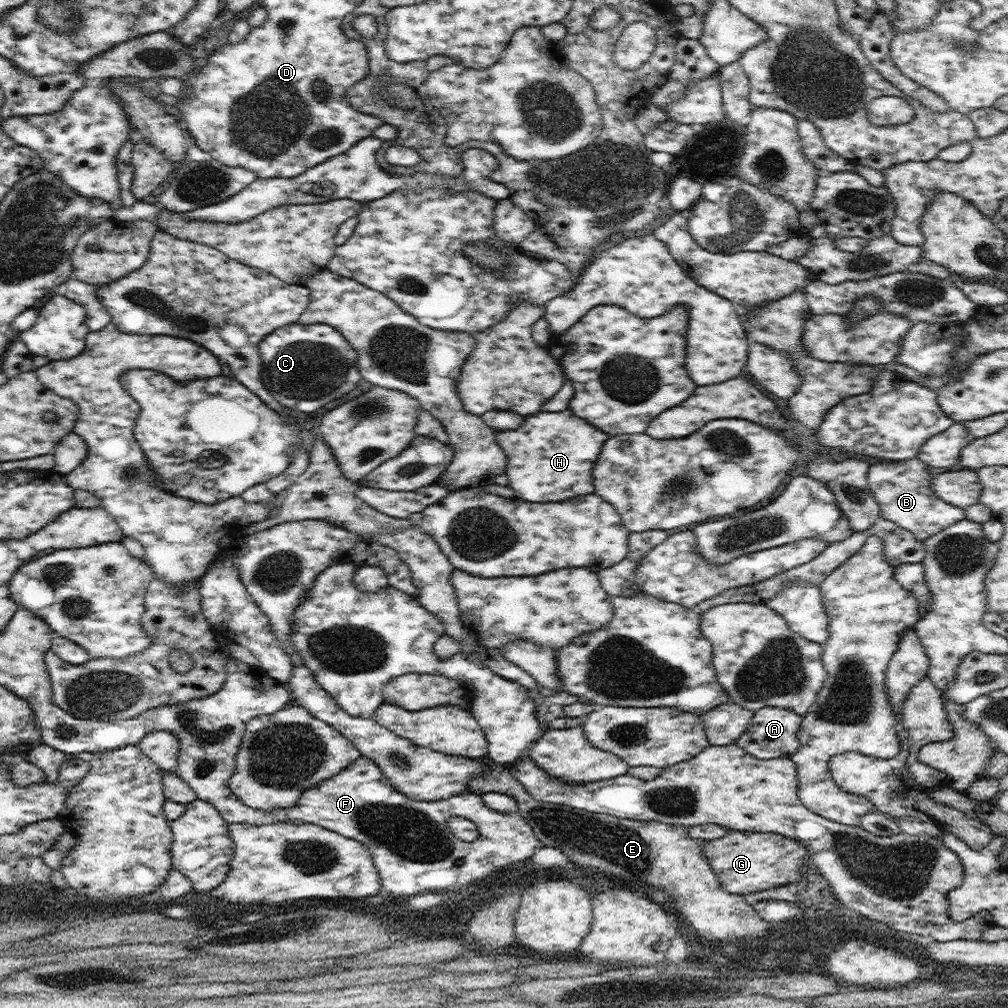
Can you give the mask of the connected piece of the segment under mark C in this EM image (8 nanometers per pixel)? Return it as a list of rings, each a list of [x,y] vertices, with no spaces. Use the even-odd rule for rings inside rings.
[[[287,324],[267,334],[258,346],[264,386],[290,410],[323,410],[324,404],[352,392],[362,380],[357,366],[357,350],[341,332],[328,324]]]

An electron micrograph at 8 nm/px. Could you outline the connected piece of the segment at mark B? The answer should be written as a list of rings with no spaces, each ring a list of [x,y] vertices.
[[[914,457],[905,461],[884,461],[881,460],[876,464],[869,465],[869,471],[867,472],[867,481],[874,495],[874,498],[878,501],[880,507],[880,515],[885,520],[894,522],[894,524],[912,532],[918,541],[924,543],[930,536],[934,536],[938,532],[956,524],[956,522],[964,519],[963,508],[948,504],[944,500],[939,499],[935,495],[931,482],[933,479],[932,473],[928,471],[927,464],[920,460],[918,457]]]

